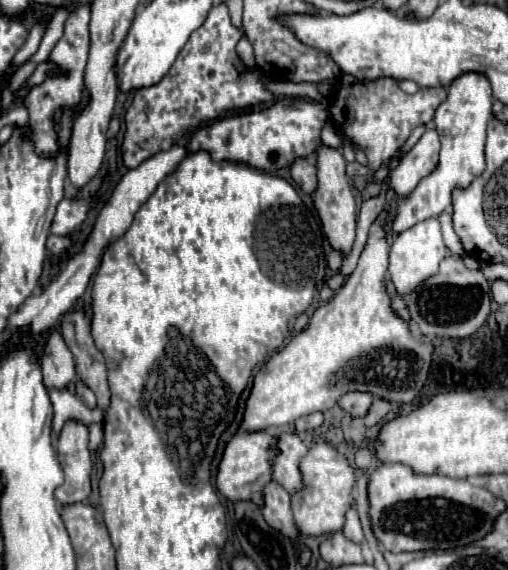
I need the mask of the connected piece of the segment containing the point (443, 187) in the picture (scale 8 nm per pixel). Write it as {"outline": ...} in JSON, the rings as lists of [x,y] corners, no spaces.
{"outline":[[[470,72],[468,76],[456,78],[448,88],[448,100],[440,104],[436,110],[436,130],[440,134],[442,150],[440,150],[440,164],[432,176],[426,176],[418,188],[412,192],[412,196],[402,198],[398,204],[398,214],[394,218],[394,232],[404,232],[412,228],[414,224],[436,218],[444,210],[452,208],[452,192],[456,188],[468,188],[476,176],[480,176],[486,168],[484,162],[484,142],[486,142],[486,126],[492,118],[492,90],[490,82]]]}

